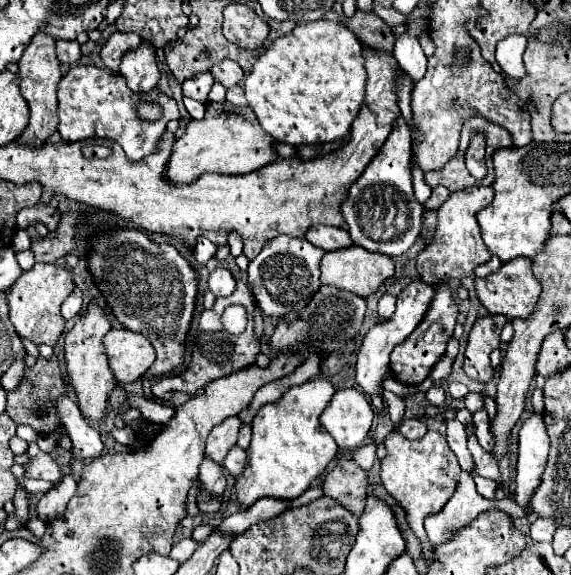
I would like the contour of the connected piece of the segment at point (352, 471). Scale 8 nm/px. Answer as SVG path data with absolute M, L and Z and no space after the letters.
M342 459L332 471L326 473L322 493L352 509L352 513L362 515L366 505L366 487L366 471L358 467L352 459Z

